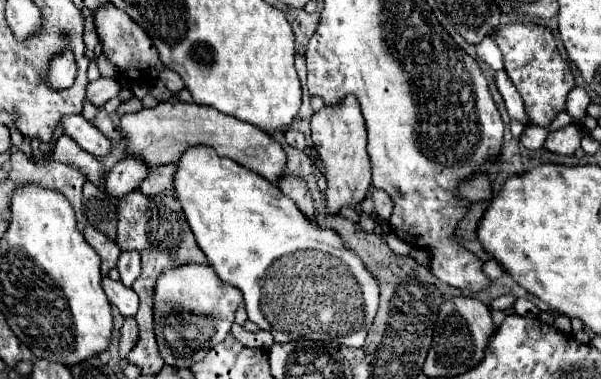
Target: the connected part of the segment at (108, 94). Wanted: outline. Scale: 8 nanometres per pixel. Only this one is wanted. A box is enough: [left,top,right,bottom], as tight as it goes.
[85,77,121,107]

